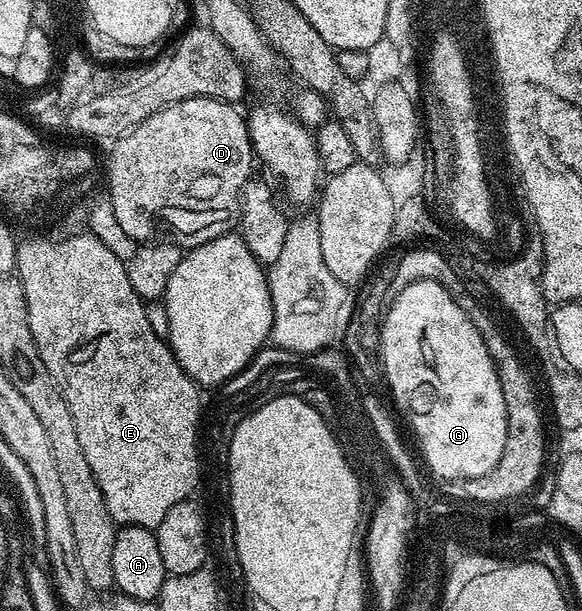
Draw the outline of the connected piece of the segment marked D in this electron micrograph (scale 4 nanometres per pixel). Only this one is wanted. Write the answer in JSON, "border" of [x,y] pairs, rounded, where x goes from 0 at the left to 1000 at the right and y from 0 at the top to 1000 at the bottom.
{"border":[[[368,159],[320,160],[316,165],[299,167],[296,172],[271,180],[270,185],[259,187],[241,205],[230,206],[191,237],[194,242],[192,250],[186,255],[186,308],[182,308],[182,318],[196,337],[196,352],[203,355],[203,365],[210,368],[210,376],[216,376],[216,383],[223,383],[223,390],[230,390],[235,396],[249,391],[247,347],[265,365],[290,373],[302,385],[297,386],[301,398],[318,408],[337,406],[340,401],[361,396],[376,386],[390,386],[411,368],[412,319],[419,314],[423,298],[435,286],[436,250],[426,224],[426,200],[421,185],[411,183],[409,178],[412,177],[404,169],[369,164]]]}

